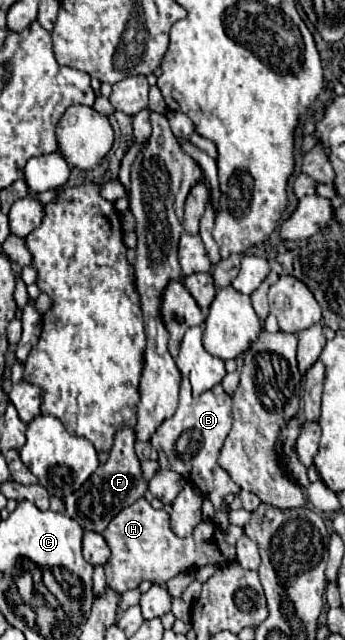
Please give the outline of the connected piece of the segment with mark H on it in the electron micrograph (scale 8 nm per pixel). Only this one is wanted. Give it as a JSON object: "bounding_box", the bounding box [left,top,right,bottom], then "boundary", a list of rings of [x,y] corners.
{"bounding_box":[101,498,235,592],"boundary":[[[139,498],[135,504],[123,508],[101,534],[111,548],[111,558],[105,562],[107,586],[117,592],[137,588],[143,580],[151,580],[153,584],[165,586],[167,580],[185,570],[201,568],[205,564],[223,566],[227,562],[233,562],[235,558],[235,546],[229,546],[225,542],[223,532],[215,524],[203,520],[195,528],[193,536],[177,538],[171,532],[169,514],[165,510],[151,508],[145,498]]]}

